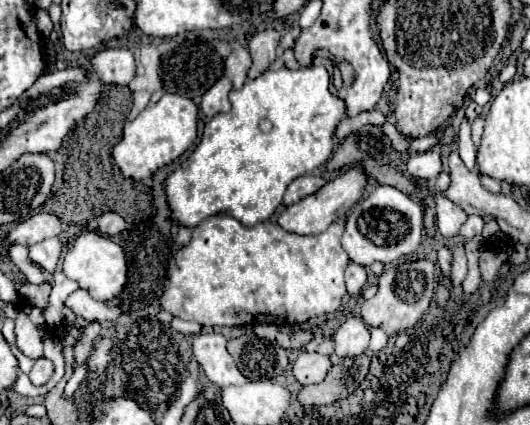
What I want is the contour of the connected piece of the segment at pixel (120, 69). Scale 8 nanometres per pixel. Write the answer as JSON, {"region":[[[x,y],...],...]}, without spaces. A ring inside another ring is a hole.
{"region":[[[126,48],[100,50],[90,58],[90,64],[92,64],[92,72],[104,84],[126,86],[136,74],[134,56]]]}

